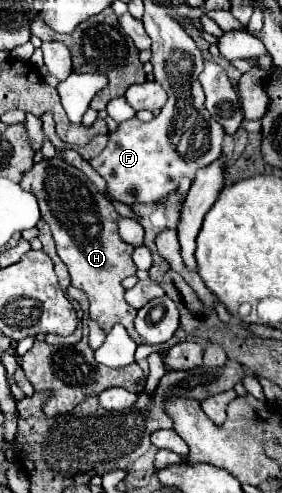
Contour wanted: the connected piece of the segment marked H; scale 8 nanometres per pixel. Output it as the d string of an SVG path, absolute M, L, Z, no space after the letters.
M58 156L36 162L28 172L22 174L20 186L38 198L42 218L52 230L58 256L68 266L72 286L82 288L88 294L90 318L96 320L104 332L120 322L122 326L126 326L128 334L138 344L142 344L134 326L137 310L126 304L126 290L122 286L122 280L130 274L136 274L138 270L132 262L134 246L126 244L120 238L120 214L114 210L114 204L108 200L108 196L98 192L98 188L78 168L66 164Z

